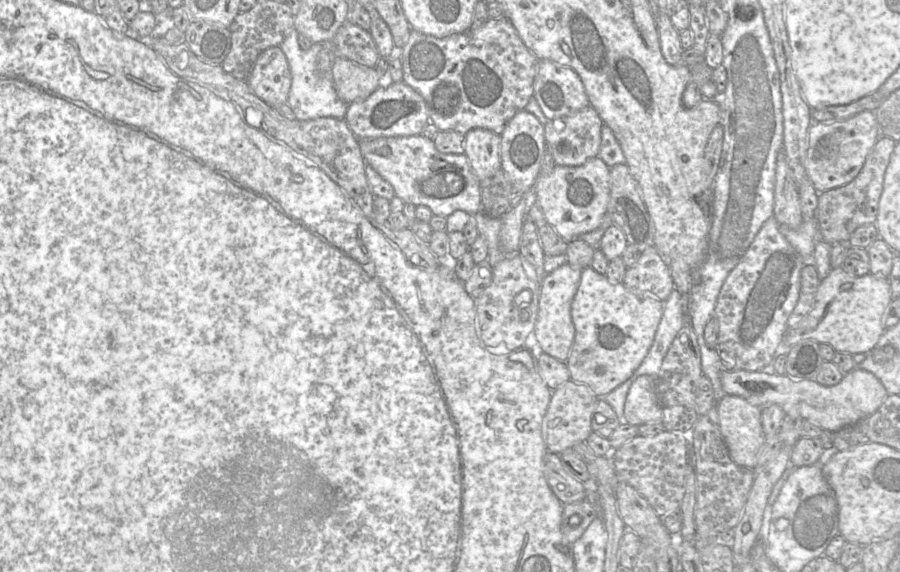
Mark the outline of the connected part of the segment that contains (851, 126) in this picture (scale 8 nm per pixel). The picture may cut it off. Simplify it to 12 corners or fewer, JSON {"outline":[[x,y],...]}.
{"outline":[[874,111],[813,121],[805,168],[819,192],[860,172],[881,136]]}

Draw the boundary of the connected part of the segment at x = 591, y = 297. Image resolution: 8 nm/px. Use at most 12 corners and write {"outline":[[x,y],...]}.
{"outline":[[592,266],[571,305],[570,380],[604,397],[647,355],[664,311]]}

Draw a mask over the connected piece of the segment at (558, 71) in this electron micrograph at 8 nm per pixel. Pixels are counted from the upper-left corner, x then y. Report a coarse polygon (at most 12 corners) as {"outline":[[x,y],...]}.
{"outline":[[539,60],[533,96],[554,120],[590,105],[579,75]]}

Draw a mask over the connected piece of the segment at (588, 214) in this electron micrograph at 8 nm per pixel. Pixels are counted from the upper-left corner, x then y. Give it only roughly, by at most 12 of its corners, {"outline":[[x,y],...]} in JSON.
{"outline":[[555,165],[534,190],[566,242],[601,224],[610,168]]}

